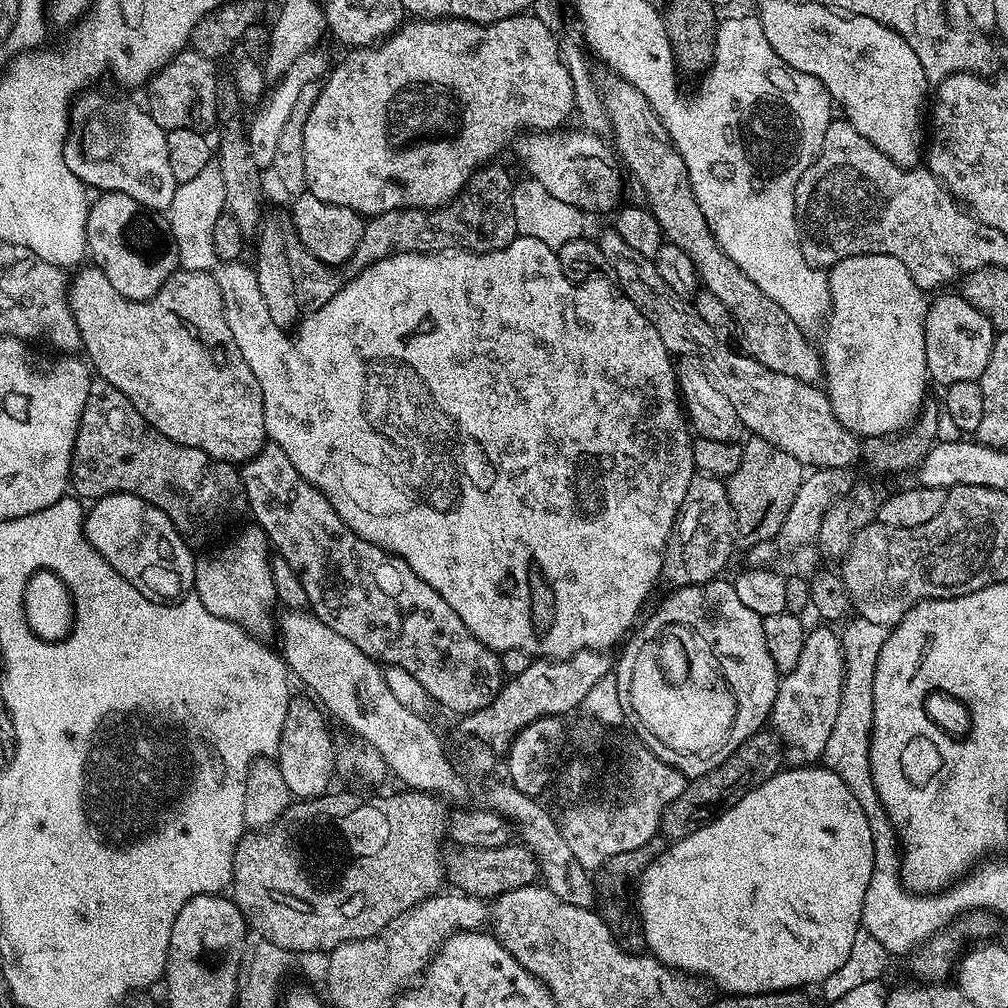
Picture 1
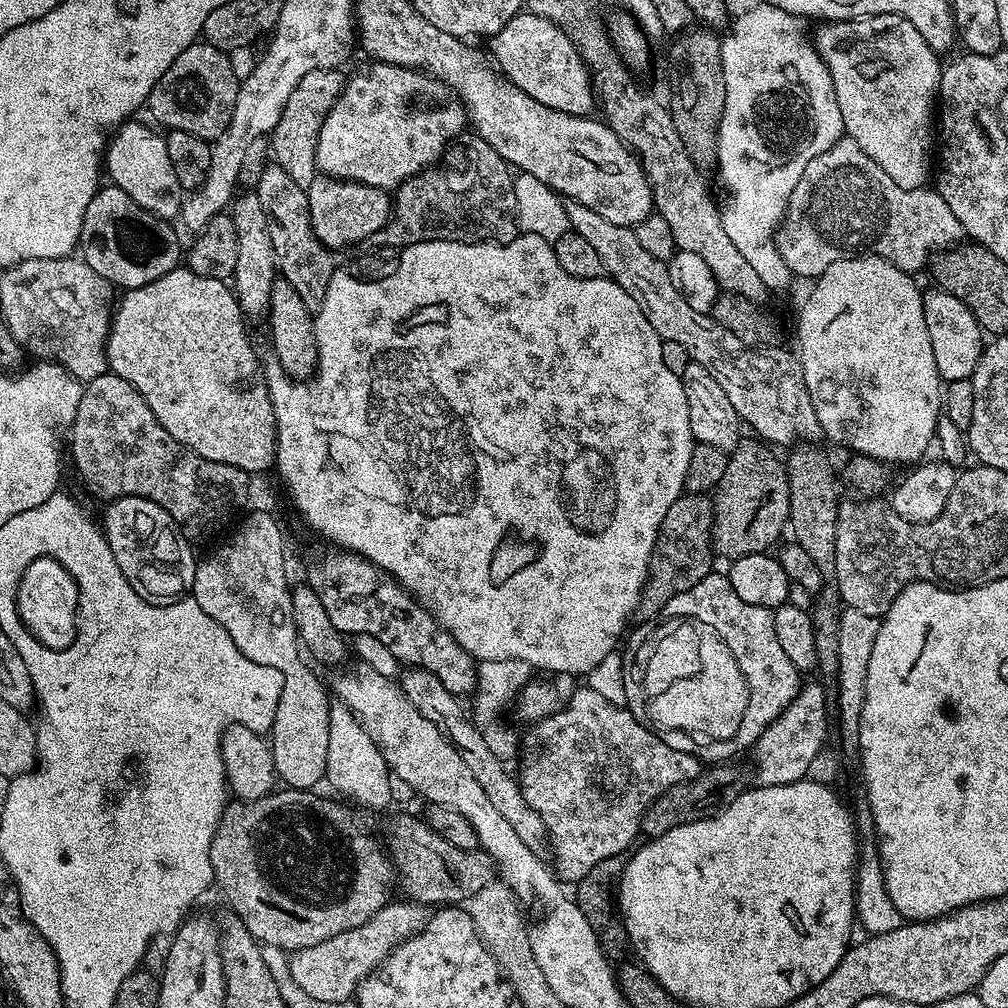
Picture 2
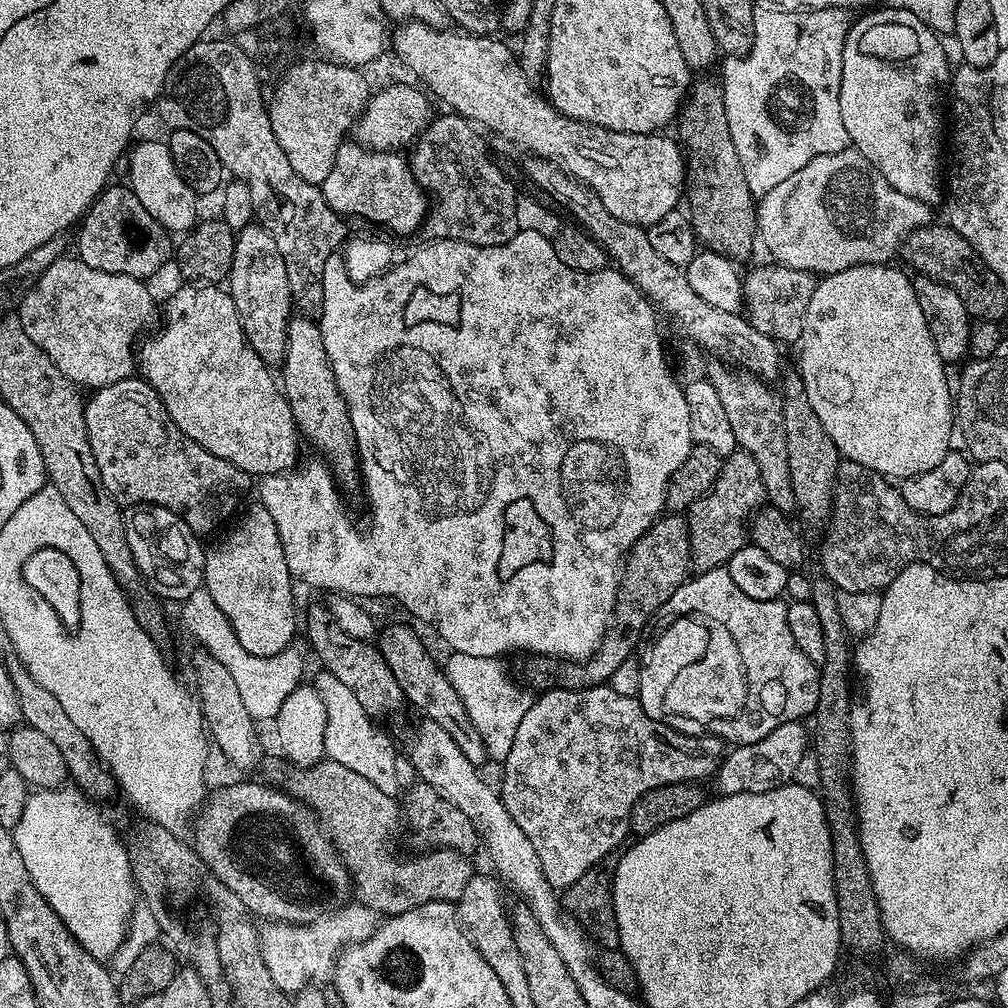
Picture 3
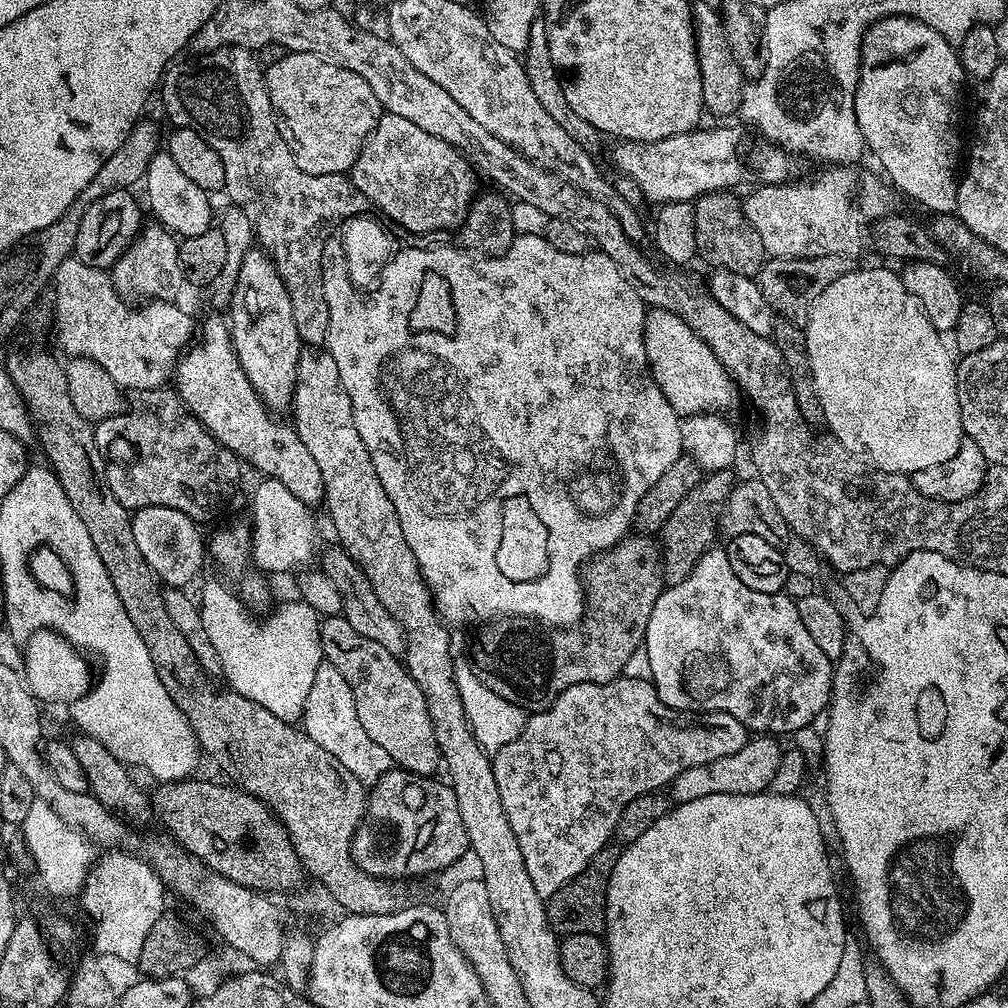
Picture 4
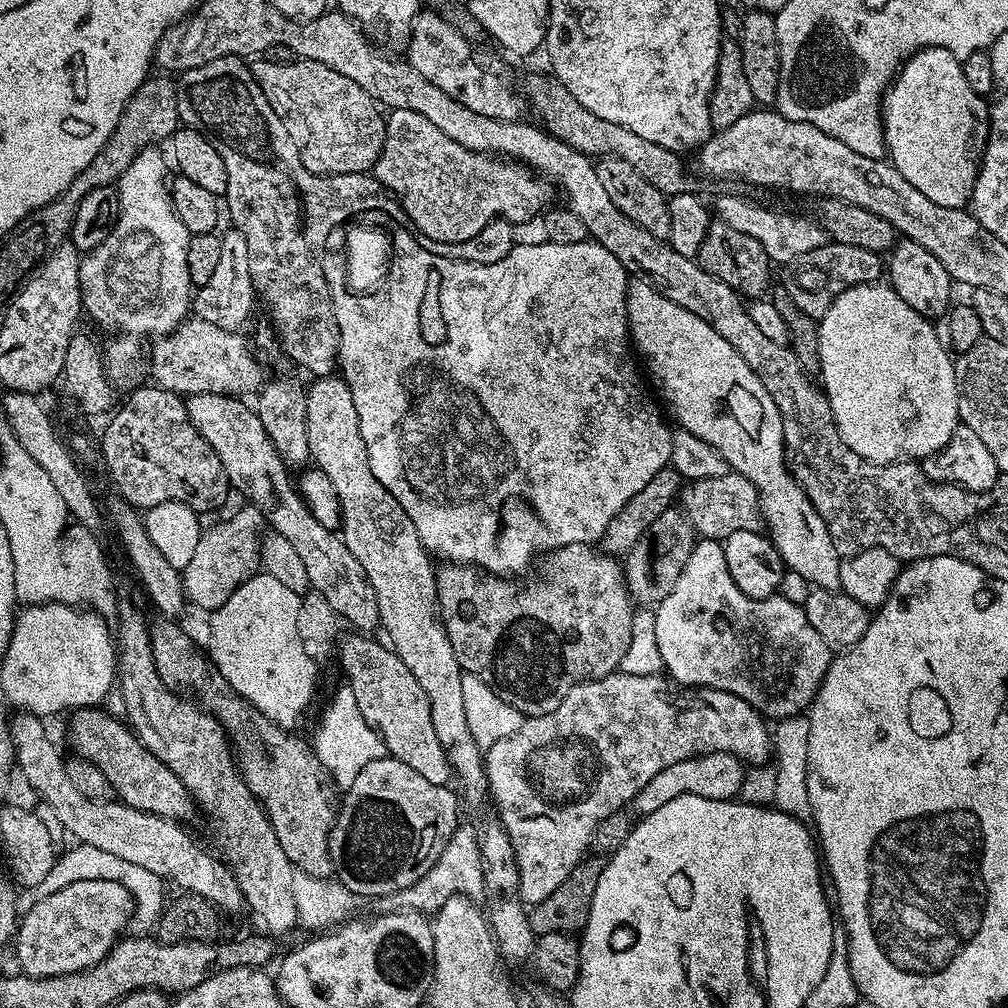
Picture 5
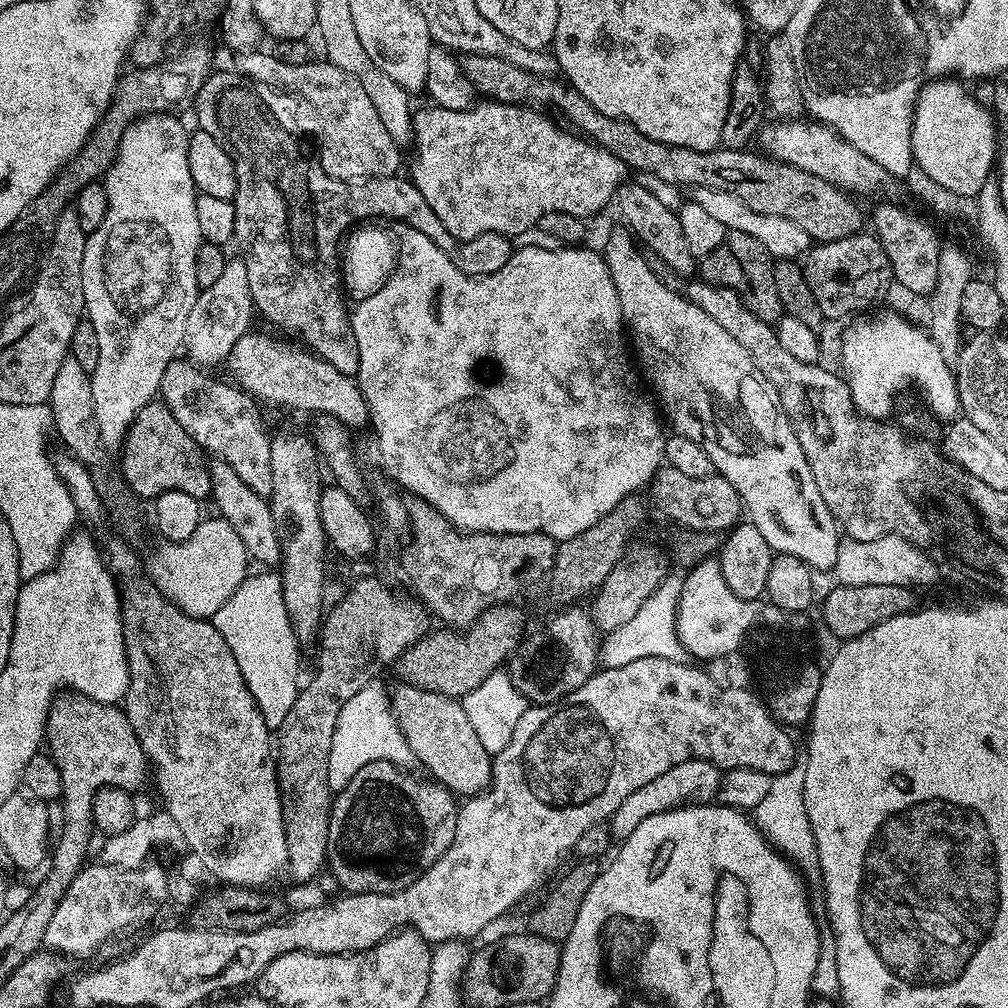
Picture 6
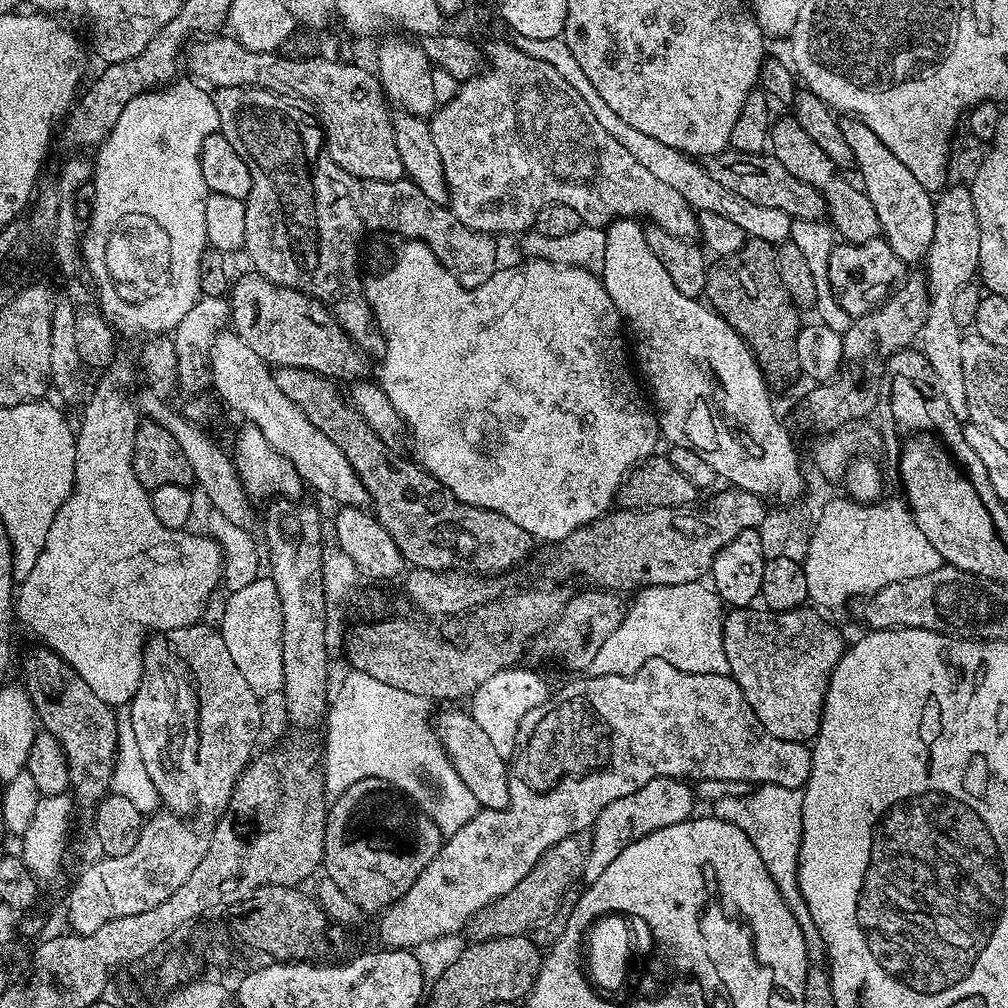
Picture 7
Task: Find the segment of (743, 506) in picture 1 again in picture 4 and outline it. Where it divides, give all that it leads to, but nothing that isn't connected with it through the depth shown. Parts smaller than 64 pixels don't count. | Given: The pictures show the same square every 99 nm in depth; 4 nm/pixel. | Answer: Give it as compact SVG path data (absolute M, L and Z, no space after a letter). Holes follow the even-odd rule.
M727 468L721 472L714 472L705 475L700 481L700 485L675 508L674 514L664 524L658 533L659 543L662 545L662 555L664 558L664 582L671 586L682 582L694 570L694 566L708 553L708 549L713 547L715 536L718 536L718 508L728 499L732 493L738 476L735 476L732 468Z

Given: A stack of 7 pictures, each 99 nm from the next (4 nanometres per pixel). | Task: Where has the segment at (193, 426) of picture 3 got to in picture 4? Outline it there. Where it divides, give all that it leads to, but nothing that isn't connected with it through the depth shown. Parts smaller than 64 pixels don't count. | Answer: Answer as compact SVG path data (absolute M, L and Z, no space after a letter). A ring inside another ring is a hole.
M214 315L218 316L208 316L205 318L204 325L202 325L201 328L199 325L198 339L183 353L183 355L181 355L177 363L176 371L174 373L174 391L176 395L179 396L180 401L187 406L188 411L196 417L196 421L198 421L198 423L201 424L223 448L229 448L231 452L235 454L237 460L243 462L245 465L253 464L253 466L261 472L259 474L261 477L282 482L282 486L286 486L286 490L290 490L290 494L294 494L294 498L298 498L298 502L302 502L309 506L319 505L324 499L324 487L322 486L322 474L318 471L318 462L314 462L314 454L310 454L310 450L306 450L306 445L302 443L302 438L297 434L295 427L293 427L291 423L285 422L285 424L283 424L283 422L280 421L283 419L277 418L273 413L269 412L268 407L262 403L260 395L254 390L254 386L250 386L250 378L246 378L246 374L240 369L240 363L238 362L236 351L232 345L232 334L229 321L225 319L225 317L224 320L220 317L223 315Z

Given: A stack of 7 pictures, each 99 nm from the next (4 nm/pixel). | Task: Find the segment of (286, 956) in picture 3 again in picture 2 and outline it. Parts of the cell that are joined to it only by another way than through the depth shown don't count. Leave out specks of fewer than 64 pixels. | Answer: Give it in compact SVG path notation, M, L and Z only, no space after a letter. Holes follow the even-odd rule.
M407 898L389 902L374 918L362 922L354 930L334 934L326 942L303 948L300 952L291 953L290 967L294 982L310 994L310 998L319 998L321 1002L342 1002L351 1000L356 995L360 983L404 940L409 940L415 932L421 932L426 919L426 908L423 904L413 904Z

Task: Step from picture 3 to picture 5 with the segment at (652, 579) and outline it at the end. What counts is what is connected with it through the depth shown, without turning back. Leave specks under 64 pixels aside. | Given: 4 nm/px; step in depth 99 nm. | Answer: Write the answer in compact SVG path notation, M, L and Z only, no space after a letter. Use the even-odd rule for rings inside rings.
M571 544L565 548L557 548L547 557L544 564L544 577L533 588L523 588L512 578L491 575L475 566L444 566L436 574L436 603L440 610L440 621L444 624L446 634L450 638L450 646L454 646L454 658L458 658L461 669L469 676L476 676L486 682L502 699L510 702L524 717L550 714L574 690L574 686L585 684L591 680L601 680L619 669L622 654L630 647L632 619L634 617L634 601L628 593L628 582L624 575L624 565L615 556L591 544Z

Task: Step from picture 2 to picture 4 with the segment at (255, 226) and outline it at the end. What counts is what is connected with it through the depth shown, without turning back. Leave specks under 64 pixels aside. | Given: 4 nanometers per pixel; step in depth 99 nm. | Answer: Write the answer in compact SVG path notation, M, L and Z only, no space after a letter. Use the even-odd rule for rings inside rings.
M259 246L249 250L242 260L231 300L231 312L232 345L240 369L246 374L246 378L250 378L250 386L254 386L269 412L287 413L292 406L302 338L298 334L298 326L294 326L294 306L290 306L290 294L282 282L280 271L274 266L268 253Z

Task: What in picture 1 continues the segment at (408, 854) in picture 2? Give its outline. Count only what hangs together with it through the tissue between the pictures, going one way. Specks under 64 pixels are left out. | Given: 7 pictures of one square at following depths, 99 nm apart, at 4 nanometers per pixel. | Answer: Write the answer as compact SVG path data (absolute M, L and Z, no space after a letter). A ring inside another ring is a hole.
M520 842L503 844L501 848L457 847L455 851L452 861L449 859L446 864L446 876L450 884L452 880L451 887L465 892L468 896L476 896L485 902L491 901L510 890L518 890L518 886L537 883L540 876L540 862L536 859L536 853L530 851L529 848L525 848L523 843Z

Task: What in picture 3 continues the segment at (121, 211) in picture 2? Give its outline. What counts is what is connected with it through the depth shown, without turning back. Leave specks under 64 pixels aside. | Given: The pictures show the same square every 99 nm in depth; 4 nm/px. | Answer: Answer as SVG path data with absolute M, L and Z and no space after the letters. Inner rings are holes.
M105 187L89 206L79 221L80 237L76 240L78 258L94 270L106 270L110 274L126 274L147 281L164 263L169 263L174 252L174 240L170 233L138 202L131 188Z

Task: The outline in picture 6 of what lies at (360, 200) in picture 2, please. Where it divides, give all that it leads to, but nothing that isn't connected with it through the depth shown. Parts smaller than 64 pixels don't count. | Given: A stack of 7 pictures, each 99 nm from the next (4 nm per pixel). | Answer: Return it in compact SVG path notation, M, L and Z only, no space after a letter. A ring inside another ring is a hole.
M491 98L462 110L427 107L417 107L412 118L410 179L426 198L426 206L438 216L438 222L456 240L491 232L511 238L535 226L547 212L589 218L611 205L616 189L625 183L626 169L618 157L567 127L559 128L557 121L543 111Z

